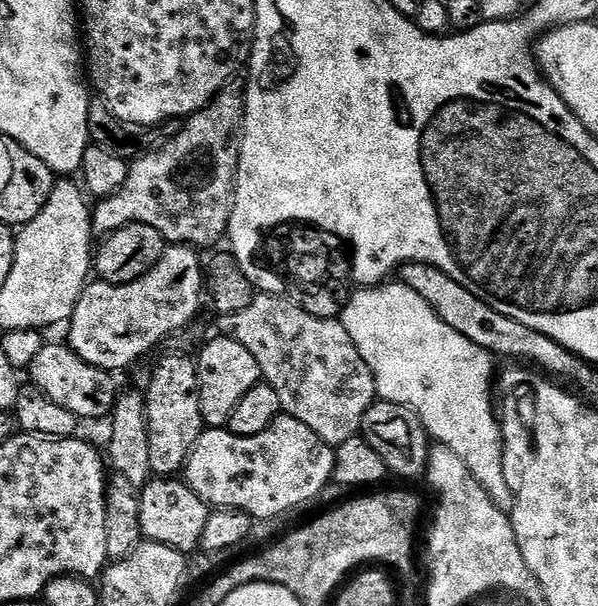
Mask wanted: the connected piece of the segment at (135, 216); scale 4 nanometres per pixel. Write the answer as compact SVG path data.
M229 81L209 101L208 106L183 120L182 126L157 151L145 151L129 166L126 185L92 207L92 230L97 236L113 235L131 223L150 225L158 229L172 245L187 245L193 249L212 247L228 234L232 206L236 200L236 174L240 164L240 140L244 130L243 82Z

